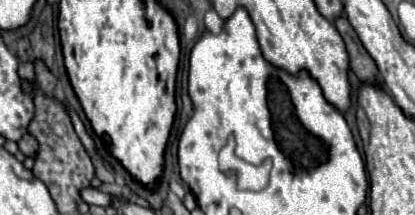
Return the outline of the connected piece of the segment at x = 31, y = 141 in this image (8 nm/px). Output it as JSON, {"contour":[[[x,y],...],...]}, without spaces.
{"contour":[[[26,133],[26,135],[18,141],[18,147],[20,147],[20,151],[22,151],[26,157],[34,157],[34,155],[36,155],[36,149],[38,149],[38,143],[36,143],[36,139],[34,139],[30,133]]]}

